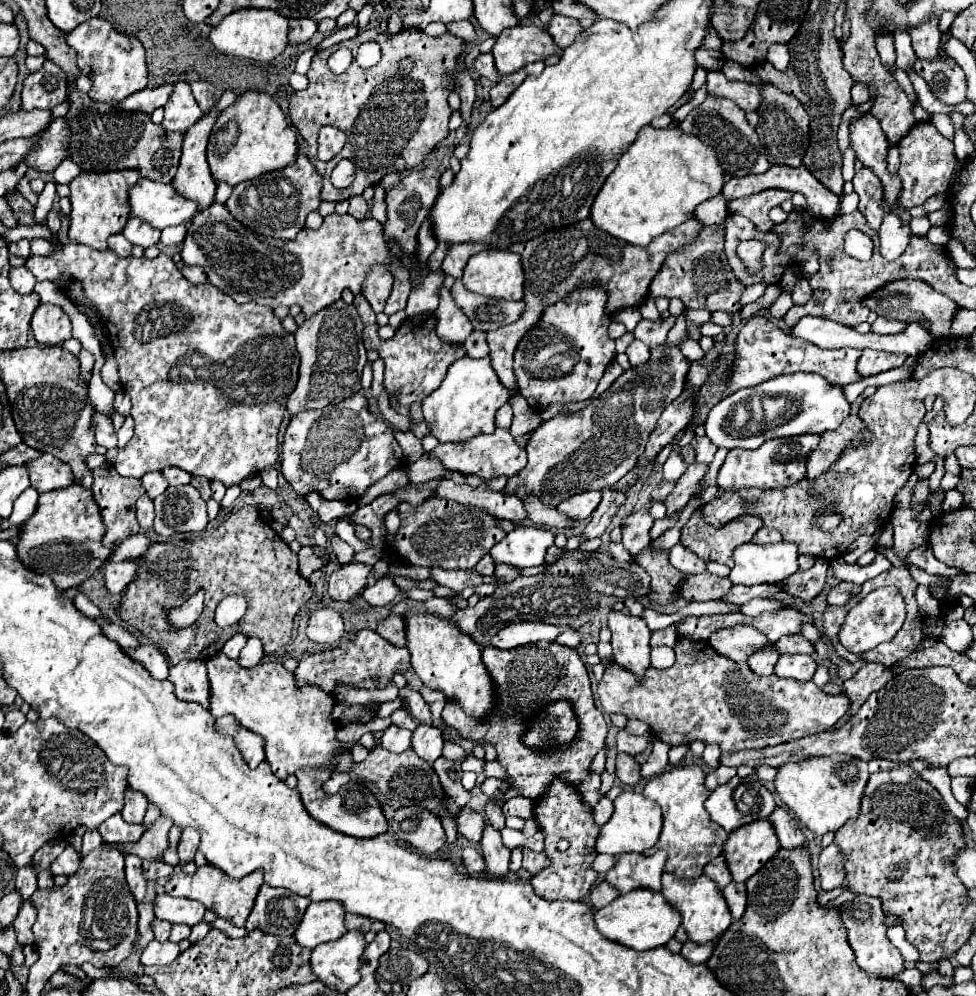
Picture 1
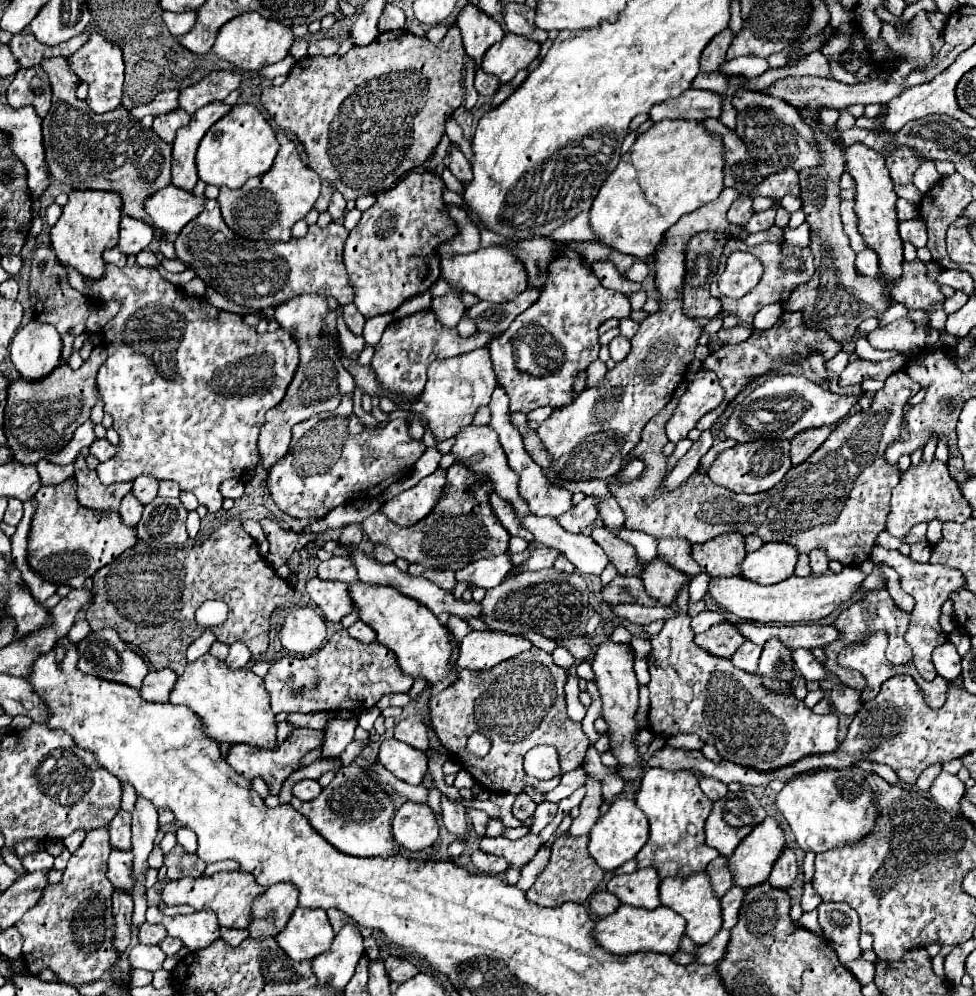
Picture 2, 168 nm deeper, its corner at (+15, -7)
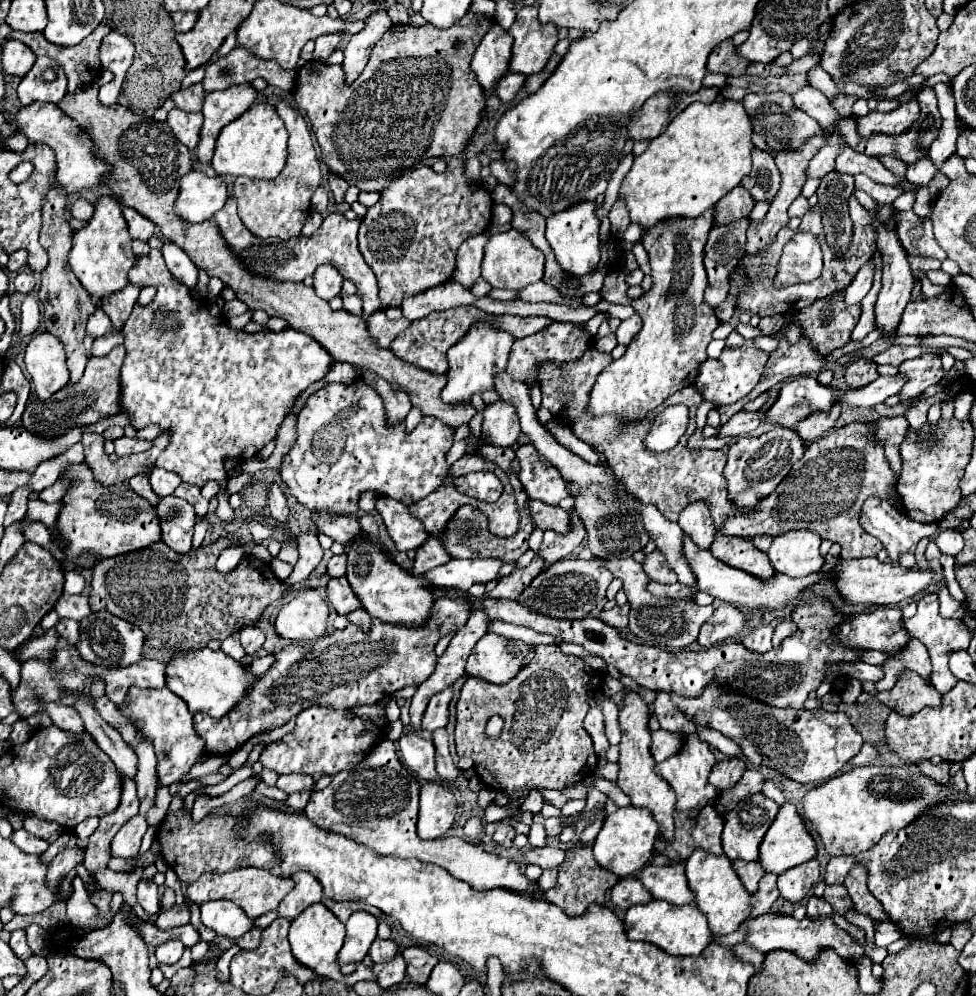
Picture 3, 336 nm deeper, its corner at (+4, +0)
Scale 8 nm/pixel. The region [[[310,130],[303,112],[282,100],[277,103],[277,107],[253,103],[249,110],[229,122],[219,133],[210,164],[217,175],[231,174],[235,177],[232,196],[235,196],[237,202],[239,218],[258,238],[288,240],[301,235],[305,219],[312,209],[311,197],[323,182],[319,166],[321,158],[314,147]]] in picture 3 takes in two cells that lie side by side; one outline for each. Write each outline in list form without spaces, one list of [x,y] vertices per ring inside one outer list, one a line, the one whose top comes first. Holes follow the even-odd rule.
[[[283,100],[277,103],[276,110],[289,133],[288,158],[283,170],[272,180],[235,177],[232,196],[237,202],[239,218],[251,233],[262,239],[277,237],[288,240],[301,235],[305,219],[312,209],[311,197],[320,189],[323,177],[319,166],[321,158],[314,147],[311,127],[303,112]]]
[[[253,103],[249,110],[221,129],[210,164],[217,175],[272,180],[281,173],[287,161],[288,139],[289,133],[276,107]]]

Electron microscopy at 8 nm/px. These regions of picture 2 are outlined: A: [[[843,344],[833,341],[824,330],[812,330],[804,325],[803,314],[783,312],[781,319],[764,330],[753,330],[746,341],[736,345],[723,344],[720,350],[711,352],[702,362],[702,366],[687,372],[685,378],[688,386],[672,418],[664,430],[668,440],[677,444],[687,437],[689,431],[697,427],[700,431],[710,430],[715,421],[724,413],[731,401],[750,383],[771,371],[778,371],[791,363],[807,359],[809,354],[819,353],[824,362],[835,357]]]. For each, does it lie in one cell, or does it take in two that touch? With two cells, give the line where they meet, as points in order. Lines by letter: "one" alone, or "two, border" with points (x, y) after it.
A: two, border (702, 366), (716, 375), (724, 397), (697, 426)

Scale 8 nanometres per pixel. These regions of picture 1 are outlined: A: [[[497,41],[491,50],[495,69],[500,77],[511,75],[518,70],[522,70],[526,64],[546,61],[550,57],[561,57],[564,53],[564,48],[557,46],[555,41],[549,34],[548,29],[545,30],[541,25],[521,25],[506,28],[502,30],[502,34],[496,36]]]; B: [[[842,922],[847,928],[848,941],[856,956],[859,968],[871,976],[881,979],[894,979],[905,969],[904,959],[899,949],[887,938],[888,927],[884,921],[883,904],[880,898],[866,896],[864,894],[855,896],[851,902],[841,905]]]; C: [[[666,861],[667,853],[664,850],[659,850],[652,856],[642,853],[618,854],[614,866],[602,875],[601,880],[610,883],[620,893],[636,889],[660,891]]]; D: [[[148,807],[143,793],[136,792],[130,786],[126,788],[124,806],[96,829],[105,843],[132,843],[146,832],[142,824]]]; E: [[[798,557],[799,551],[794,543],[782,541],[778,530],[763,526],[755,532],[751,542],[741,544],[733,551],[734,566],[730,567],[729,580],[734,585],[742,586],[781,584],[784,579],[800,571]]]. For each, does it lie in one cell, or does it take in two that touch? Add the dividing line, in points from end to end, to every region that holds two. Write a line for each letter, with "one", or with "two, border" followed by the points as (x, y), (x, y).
A: one
B: one
C: one
D: two, border (120, 810), (124, 821), (131, 824), (141, 823)
E: two, border (752, 540), (754, 543), (762, 544), (781, 541)

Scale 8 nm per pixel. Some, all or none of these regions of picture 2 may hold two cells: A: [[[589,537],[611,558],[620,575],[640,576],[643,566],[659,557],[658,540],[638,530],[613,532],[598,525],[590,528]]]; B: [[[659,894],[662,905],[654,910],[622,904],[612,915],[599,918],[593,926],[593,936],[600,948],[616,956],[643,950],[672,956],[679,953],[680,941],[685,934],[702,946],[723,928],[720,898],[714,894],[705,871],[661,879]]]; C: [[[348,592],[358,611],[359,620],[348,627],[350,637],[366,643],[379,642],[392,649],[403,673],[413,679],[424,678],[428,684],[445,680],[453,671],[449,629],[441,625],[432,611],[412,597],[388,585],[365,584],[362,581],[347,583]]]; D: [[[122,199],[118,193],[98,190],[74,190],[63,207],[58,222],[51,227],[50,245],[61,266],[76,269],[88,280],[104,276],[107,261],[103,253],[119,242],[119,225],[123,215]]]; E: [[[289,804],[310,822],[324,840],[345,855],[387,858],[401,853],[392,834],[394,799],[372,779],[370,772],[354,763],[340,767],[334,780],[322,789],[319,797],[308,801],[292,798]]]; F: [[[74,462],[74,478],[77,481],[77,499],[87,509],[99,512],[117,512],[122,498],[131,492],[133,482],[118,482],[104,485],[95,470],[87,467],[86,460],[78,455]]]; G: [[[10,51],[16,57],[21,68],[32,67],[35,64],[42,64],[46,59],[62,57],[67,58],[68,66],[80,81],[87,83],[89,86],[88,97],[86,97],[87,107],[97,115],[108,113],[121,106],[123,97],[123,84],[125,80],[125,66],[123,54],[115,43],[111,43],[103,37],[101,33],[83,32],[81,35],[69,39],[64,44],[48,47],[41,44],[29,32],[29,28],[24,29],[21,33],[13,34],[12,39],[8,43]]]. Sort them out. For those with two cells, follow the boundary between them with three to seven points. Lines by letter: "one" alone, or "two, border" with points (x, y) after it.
A: two, border (617, 532), (616, 534), (620, 538), (633, 546), (635, 559), (642, 566)
B: two, border (662, 905), (664, 904), (672, 908), (683, 918), (686, 923), (685, 933)
C: two, border (358, 620), (362, 620), (372, 629), (376, 640)
D: one
E: one
F: one
G: two, border (89, 34), (88, 40), (67, 58)

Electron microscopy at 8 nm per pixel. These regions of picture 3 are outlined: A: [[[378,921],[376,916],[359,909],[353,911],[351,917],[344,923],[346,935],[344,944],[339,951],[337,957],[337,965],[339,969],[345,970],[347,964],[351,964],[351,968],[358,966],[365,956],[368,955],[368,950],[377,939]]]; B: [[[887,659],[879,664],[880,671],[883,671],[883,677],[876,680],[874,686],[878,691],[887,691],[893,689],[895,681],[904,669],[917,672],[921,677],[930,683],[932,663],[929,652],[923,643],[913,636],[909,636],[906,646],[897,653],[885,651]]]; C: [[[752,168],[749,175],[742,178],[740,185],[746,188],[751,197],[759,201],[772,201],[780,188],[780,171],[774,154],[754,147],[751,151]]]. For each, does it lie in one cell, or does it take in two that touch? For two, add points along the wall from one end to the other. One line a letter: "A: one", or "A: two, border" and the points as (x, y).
A: one
B: one
C: one

